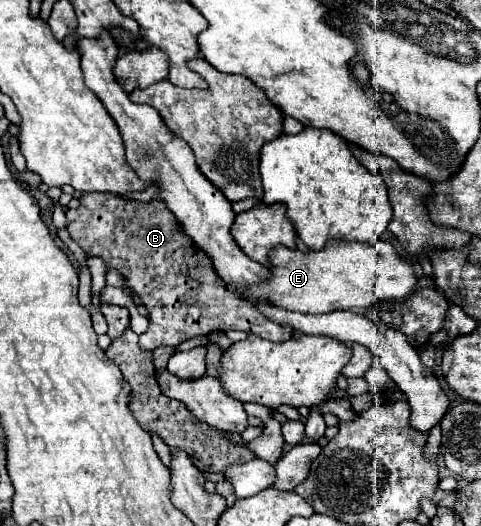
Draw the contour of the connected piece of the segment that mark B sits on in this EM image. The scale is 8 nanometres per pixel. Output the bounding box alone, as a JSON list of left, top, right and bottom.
[67,192,293,350]

